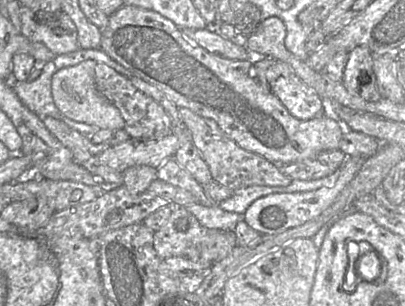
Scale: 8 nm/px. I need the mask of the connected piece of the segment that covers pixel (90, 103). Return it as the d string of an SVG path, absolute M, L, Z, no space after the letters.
M85 60L75 66L58 70L51 80L53 101L64 116L74 121L97 126L100 129L123 129L125 122L118 108L105 99L96 89L96 65L97 62L94 60Z

